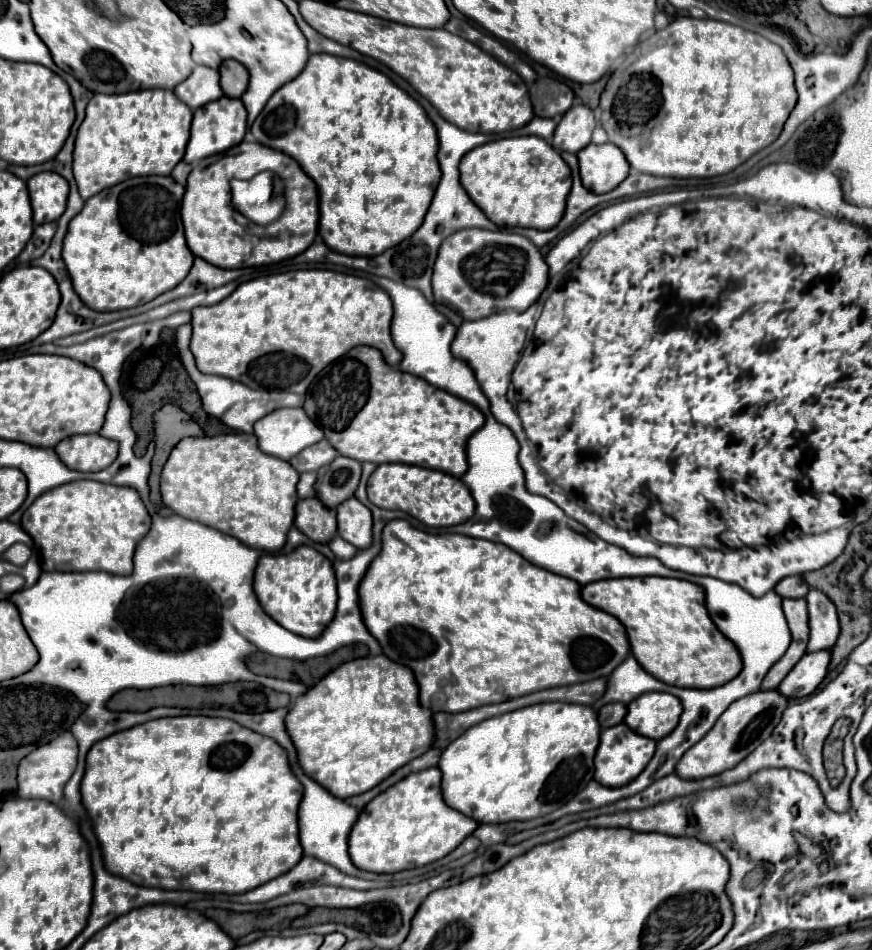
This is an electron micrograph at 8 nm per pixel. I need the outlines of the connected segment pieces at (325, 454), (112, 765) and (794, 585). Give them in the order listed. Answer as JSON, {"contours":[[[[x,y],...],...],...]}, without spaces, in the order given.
{"contours":[[[[323,438],[319,444],[305,448],[303,452],[299,452],[299,456],[295,456],[295,460],[289,462],[297,472],[317,472],[319,468],[331,464],[337,456],[339,452]]],[[[179,716],[179,718],[159,718],[139,726],[133,726],[123,732],[115,732],[103,740],[99,740],[87,754],[87,768],[81,780],[81,796],[83,806],[95,822],[97,838],[103,846],[103,858],[107,868],[119,876],[127,876],[133,884],[143,884],[151,888],[167,888],[167,890],[193,890],[193,892],[209,892],[209,894],[243,894],[251,888],[265,884],[267,880],[275,880],[291,870],[301,858],[303,850],[299,844],[299,826],[297,826],[297,810],[301,802],[303,788],[299,780],[293,776],[287,752],[269,736],[263,736],[255,730],[249,730],[229,718],[209,718],[209,716]]],[[[789,576],[775,586],[775,592],[783,598],[803,598],[809,592],[809,584],[803,580],[803,576]]]]}

